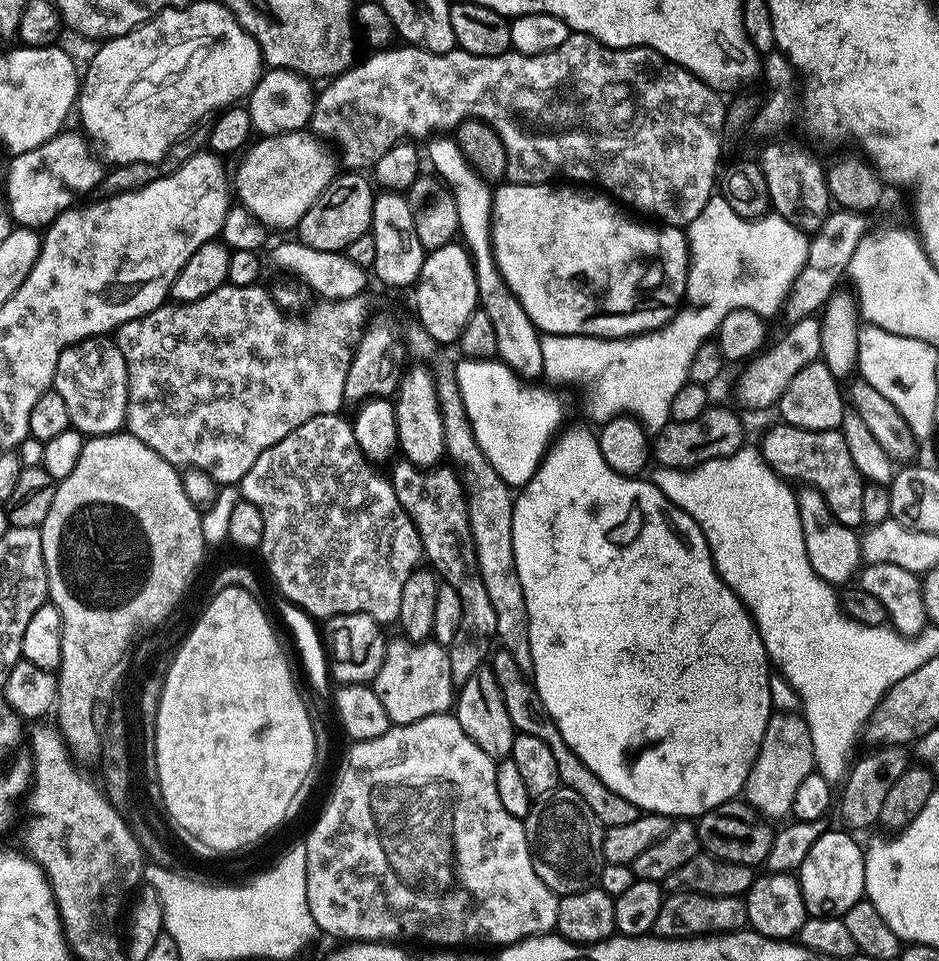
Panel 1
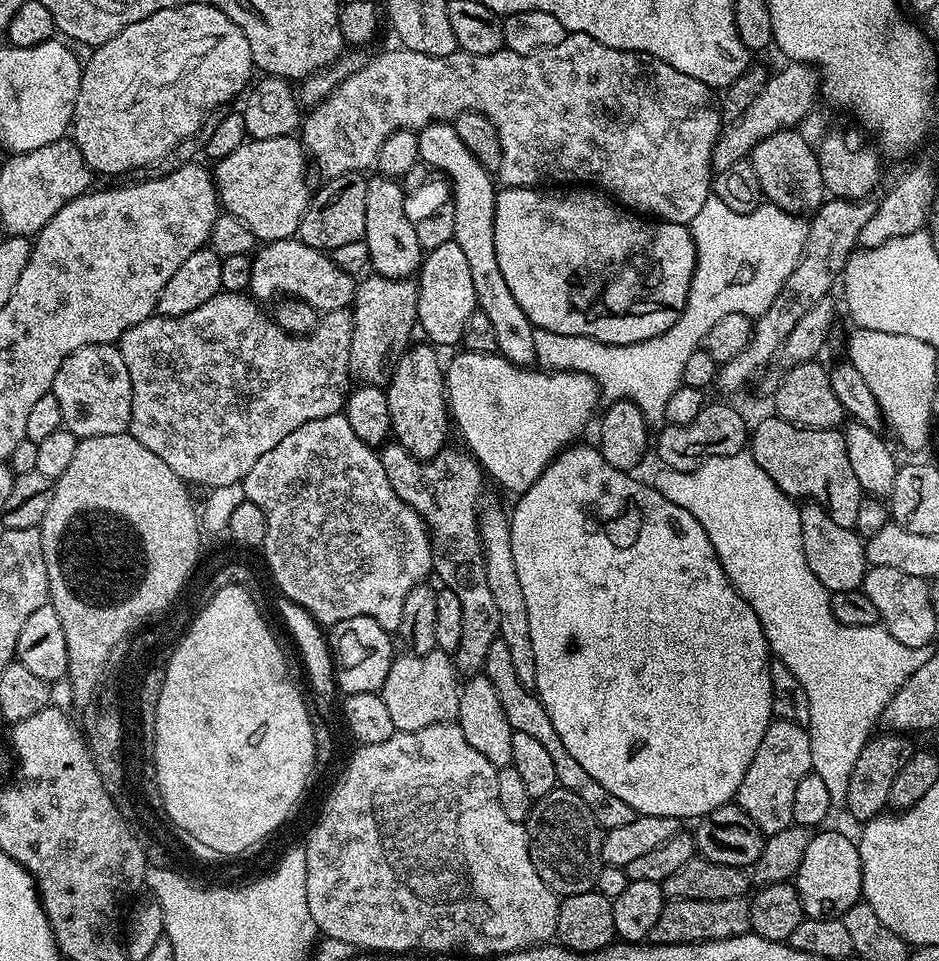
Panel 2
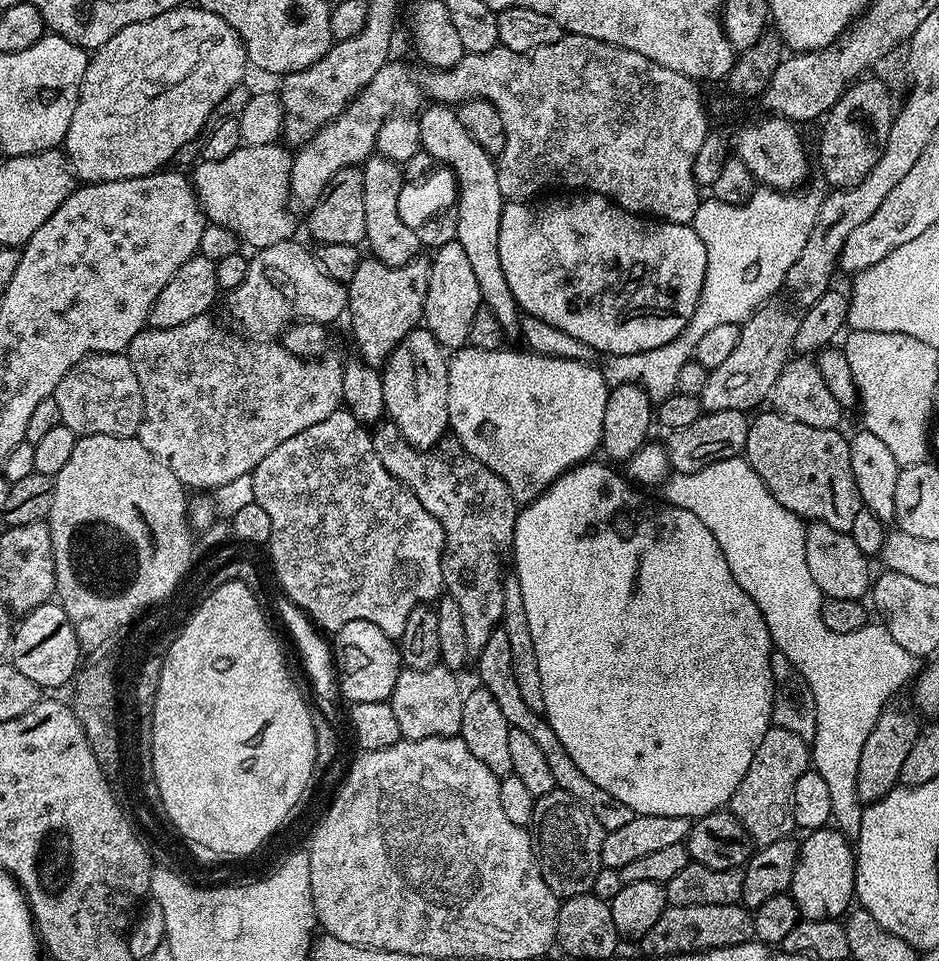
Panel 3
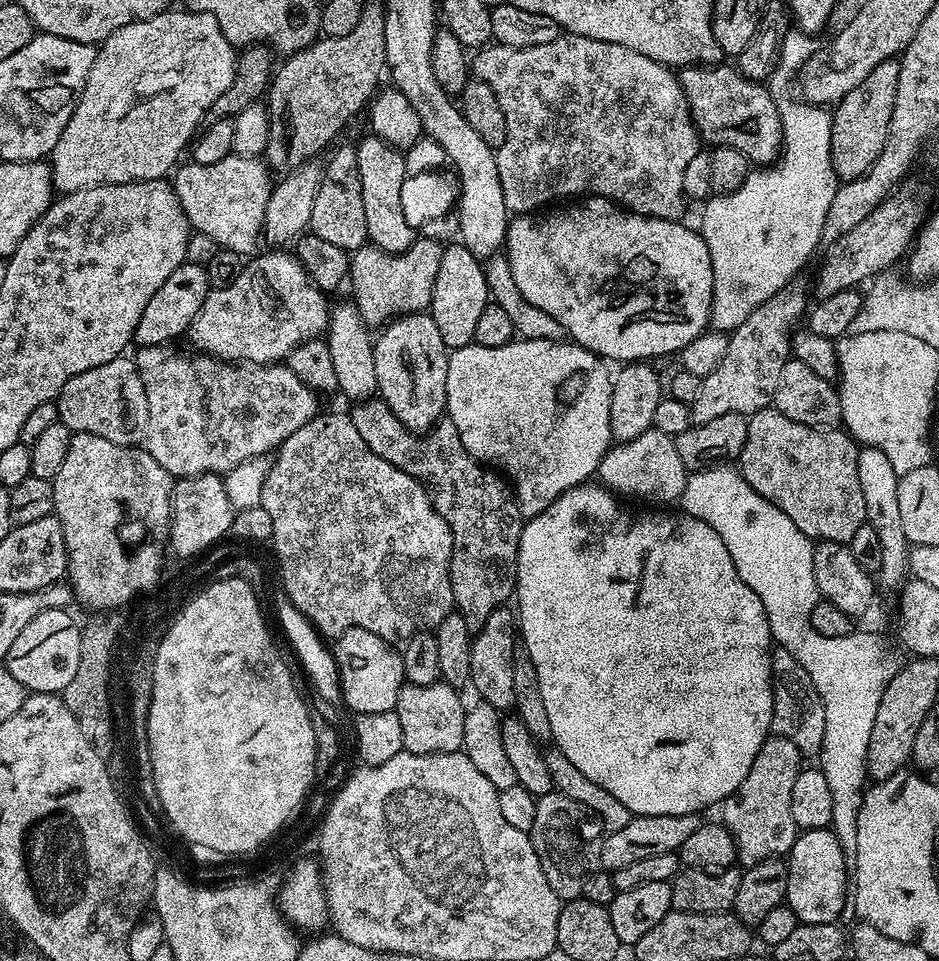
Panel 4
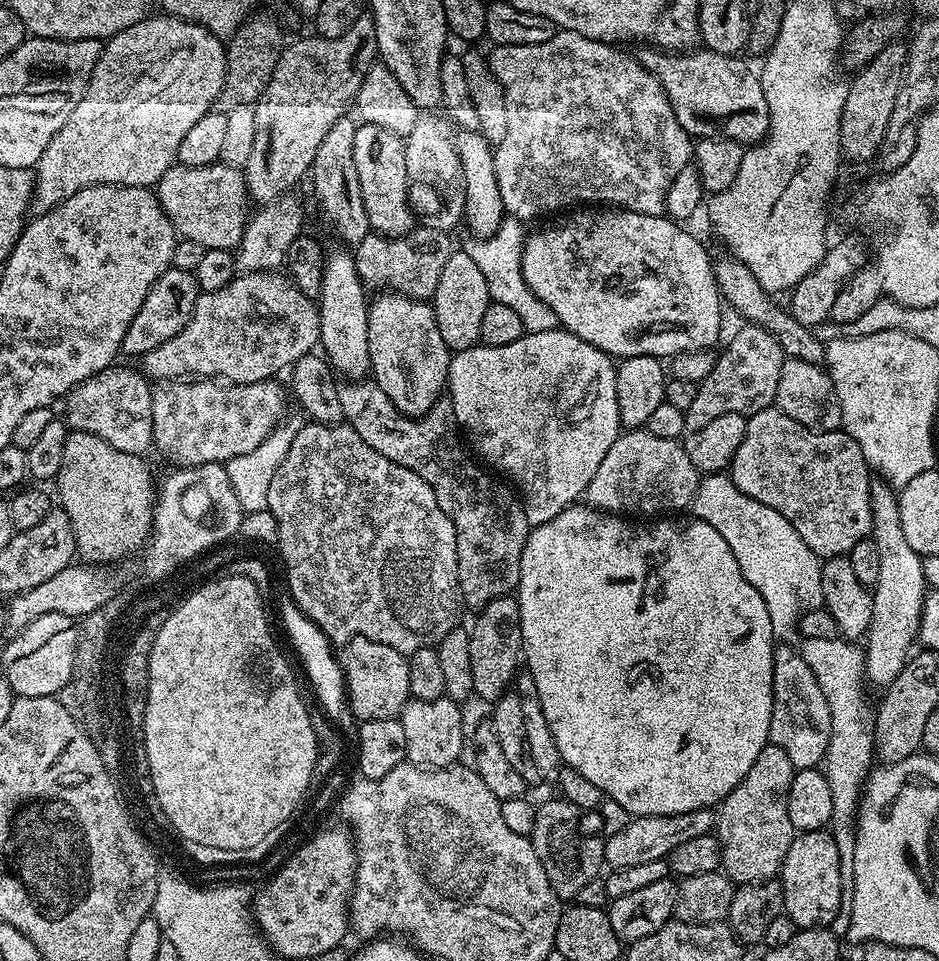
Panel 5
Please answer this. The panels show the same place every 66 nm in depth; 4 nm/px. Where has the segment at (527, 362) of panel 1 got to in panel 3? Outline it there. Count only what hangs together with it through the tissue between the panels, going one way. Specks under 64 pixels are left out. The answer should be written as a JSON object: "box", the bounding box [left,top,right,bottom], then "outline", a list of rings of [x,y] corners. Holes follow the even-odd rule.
{"box":[418,103,522,337],"outline":[[[429,103],[419,113],[418,119],[421,149],[425,153],[429,152],[437,160],[437,165],[451,169],[456,176],[456,240],[462,250],[466,250],[466,258],[478,282],[483,307],[489,308],[494,318],[498,318],[498,326],[505,337],[519,337],[522,316],[506,282],[506,274],[502,274],[502,258],[498,258],[498,226],[502,222],[502,210],[506,201],[502,190],[498,190],[497,161],[490,154],[486,154],[482,146],[478,146],[474,138],[470,138],[470,134],[466,134],[462,122],[458,122],[455,111],[449,105]]]}

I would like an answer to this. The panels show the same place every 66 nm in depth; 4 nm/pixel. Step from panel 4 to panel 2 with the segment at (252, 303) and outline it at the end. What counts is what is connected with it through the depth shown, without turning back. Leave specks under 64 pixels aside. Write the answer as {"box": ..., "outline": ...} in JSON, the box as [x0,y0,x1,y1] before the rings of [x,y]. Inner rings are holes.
{"box":[250,238,356,313],"outline":[[[298,238],[265,243],[252,256],[250,292],[260,302],[270,299],[275,292],[288,292],[284,294],[309,304],[317,313],[338,312],[355,301],[356,285],[354,277],[346,269],[339,268],[331,255],[306,246]]]}

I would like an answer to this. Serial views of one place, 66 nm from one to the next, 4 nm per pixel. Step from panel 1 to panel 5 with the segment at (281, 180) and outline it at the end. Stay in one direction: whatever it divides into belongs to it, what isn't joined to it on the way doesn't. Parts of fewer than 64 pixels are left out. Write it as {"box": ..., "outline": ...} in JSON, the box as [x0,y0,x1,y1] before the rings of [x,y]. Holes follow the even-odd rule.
{"box":[154,162,250,249],"outline":[[[223,162],[193,168],[177,163],[162,174],[154,191],[164,213],[183,239],[198,242],[204,249],[239,249],[244,227],[250,219],[250,197],[241,169]]]}

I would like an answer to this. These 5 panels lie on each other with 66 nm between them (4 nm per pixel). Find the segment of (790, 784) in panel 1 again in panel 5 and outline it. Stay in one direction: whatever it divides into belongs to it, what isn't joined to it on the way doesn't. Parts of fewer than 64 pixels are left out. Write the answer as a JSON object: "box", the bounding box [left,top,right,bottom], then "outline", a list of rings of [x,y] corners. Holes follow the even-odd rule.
{"box":[714,743,797,884],"outline":[[[768,743],[754,758],[754,766],[750,766],[746,778],[738,782],[734,790],[725,800],[721,800],[714,816],[714,835],[720,841],[720,862],[725,876],[732,879],[733,884],[760,884],[765,880],[779,877],[780,867],[786,858],[786,850],[790,850],[790,842],[796,836],[796,827],[790,822],[790,813],[786,810],[786,798],[790,794],[790,782],[796,776],[797,769],[790,762],[786,751],[778,745]]]}

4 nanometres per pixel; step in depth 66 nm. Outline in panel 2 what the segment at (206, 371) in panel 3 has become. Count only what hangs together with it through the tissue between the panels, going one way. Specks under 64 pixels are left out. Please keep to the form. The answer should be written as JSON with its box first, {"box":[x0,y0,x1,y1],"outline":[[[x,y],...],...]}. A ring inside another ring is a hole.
{"box":[118,291,352,490],"outline":[[[221,291],[210,302],[202,302],[198,310],[190,310],[190,314],[181,316],[161,316],[153,314],[147,316],[142,322],[130,326],[121,334],[118,347],[122,358],[125,359],[126,367],[130,374],[130,386],[133,390],[132,398],[132,420],[130,434],[146,450],[158,454],[174,474],[178,474],[181,480],[189,485],[205,484],[205,489],[211,490],[218,486],[230,486],[243,481],[246,474],[250,474],[250,466],[266,454],[266,450],[274,450],[286,434],[294,434],[298,426],[306,426],[306,422],[314,422],[318,418],[335,416],[345,407],[346,393],[350,388],[350,377],[348,374],[348,363],[350,362],[350,342],[352,341],[352,313],[348,310],[323,313],[317,319],[314,330],[306,336],[294,336],[292,333],[279,327],[271,315],[268,316],[260,308],[251,295],[242,292]]]}

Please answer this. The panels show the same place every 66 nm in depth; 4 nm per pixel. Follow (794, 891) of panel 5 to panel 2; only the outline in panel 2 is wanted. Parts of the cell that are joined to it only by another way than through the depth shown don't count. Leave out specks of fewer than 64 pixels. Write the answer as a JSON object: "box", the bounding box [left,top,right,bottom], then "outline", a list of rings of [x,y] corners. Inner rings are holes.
{"box":[794,831,862,920],"outline":[[[817,831],[811,837],[801,865],[794,877],[796,893],[800,895],[802,910],[807,919],[838,920],[846,910],[854,906],[862,896],[862,862],[855,839],[840,832]]]}

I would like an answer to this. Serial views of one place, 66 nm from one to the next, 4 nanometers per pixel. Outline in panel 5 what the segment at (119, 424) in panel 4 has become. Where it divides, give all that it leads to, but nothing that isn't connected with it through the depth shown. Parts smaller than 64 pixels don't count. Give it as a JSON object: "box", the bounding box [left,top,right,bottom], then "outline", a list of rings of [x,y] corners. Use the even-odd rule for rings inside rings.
{"box":[65,366,153,455],"outline":[[[113,366],[76,384],[65,397],[65,421],[73,431],[94,433],[123,453],[145,455],[153,445],[152,386],[143,373]]]}

